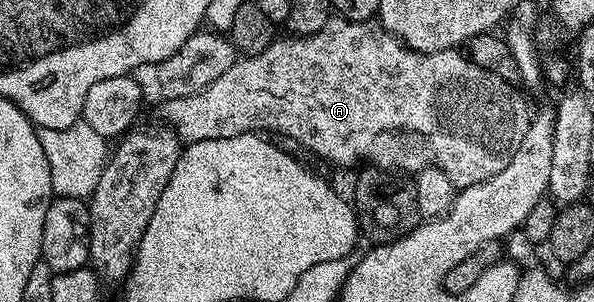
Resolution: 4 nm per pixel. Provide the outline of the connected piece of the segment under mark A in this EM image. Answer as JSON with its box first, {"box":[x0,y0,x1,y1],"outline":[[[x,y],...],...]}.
{"box":[159,16,534,188],"outline":[[[333,16],[318,32],[288,37],[289,39],[283,38],[273,42],[266,52],[241,57],[230,68],[230,72],[222,72],[222,76],[218,76],[218,80],[211,82],[202,92],[193,94],[190,98],[179,98],[163,103],[159,110],[165,119],[161,119],[175,130],[181,143],[184,144],[280,129],[282,133],[289,134],[290,137],[313,150],[318,157],[325,158],[336,166],[352,166],[355,162],[364,162],[360,164],[367,164],[377,170],[399,172],[405,176],[415,176],[419,170],[435,168],[446,172],[446,176],[450,176],[450,180],[457,188],[463,188],[482,184],[482,180],[490,180],[490,176],[498,176],[498,172],[502,172],[502,168],[508,166],[508,161],[512,159],[518,144],[522,144],[522,136],[526,136],[528,126],[534,117],[533,111],[528,111],[528,102],[523,98],[525,95],[513,83],[502,80],[502,76],[498,76],[493,70],[484,70],[478,64],[474,64],[467,53],[453,48],[423,54],[405,46],[389,30],[371,21],[350,22],[343,16]]]}

